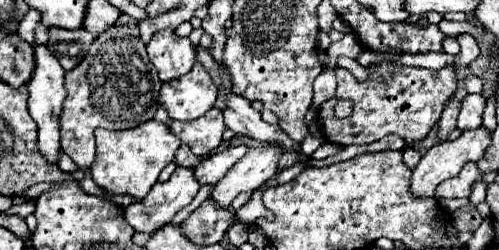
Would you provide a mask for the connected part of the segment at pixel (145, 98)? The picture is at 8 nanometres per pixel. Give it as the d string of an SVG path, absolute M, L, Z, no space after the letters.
M99 37L85 59L73 71L65 73L65 89L67 99L61 115L61 151L81 169L89 169L95 159L93 131L97 127L133 129L151 121L159 107L161 79L139 37Z

